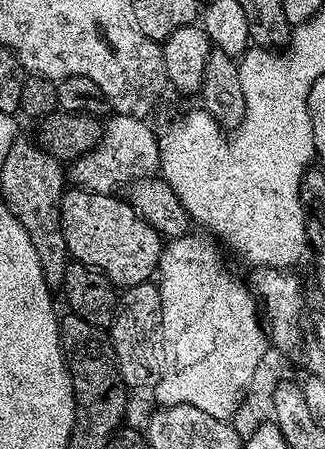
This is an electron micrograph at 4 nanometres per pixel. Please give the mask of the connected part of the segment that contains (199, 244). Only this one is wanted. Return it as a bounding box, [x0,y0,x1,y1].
[155,235,271,422]

